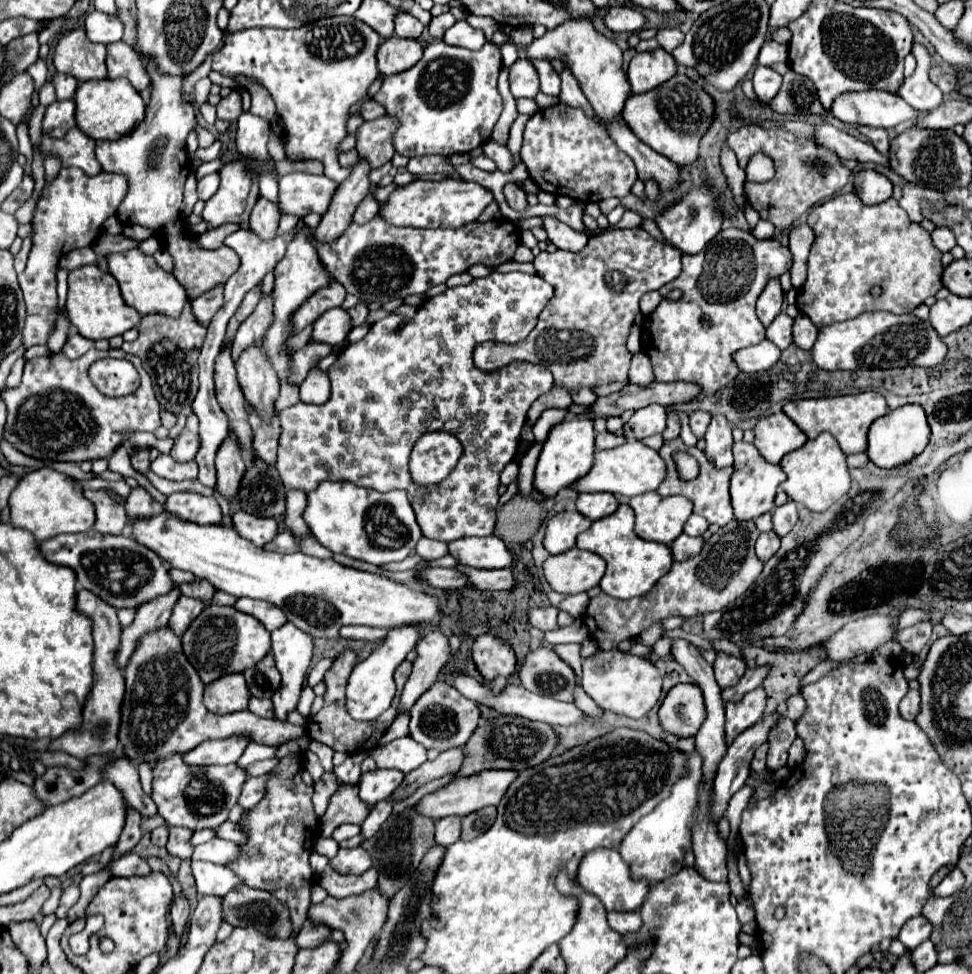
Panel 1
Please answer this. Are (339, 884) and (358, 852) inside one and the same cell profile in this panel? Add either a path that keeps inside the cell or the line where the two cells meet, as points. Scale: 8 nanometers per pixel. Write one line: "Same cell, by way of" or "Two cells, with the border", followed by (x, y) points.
Two cells, with the border (328, 866), (333, 867), (341, 875), (360, 875), (368, 871), (372, 866)

